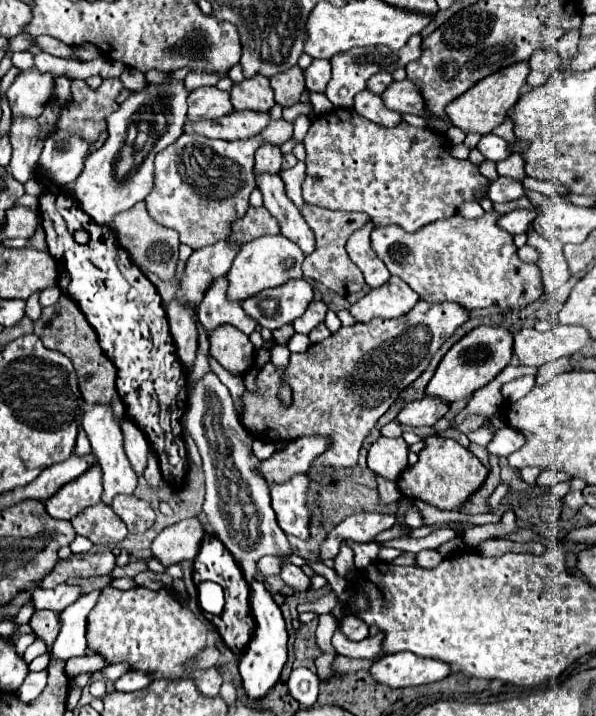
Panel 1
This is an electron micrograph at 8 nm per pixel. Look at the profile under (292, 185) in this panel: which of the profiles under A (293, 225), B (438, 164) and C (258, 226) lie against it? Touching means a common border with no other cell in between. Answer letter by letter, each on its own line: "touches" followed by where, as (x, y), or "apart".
A: touches (286, 192)
B: touches (301, 182)
C: apart

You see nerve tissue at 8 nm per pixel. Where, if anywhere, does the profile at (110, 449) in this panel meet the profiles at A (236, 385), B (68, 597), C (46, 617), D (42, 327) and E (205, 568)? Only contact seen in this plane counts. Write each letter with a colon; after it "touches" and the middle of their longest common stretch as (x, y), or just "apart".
A: apart
B: apart
C: apart
D: touches (99, 402)
E: apart

